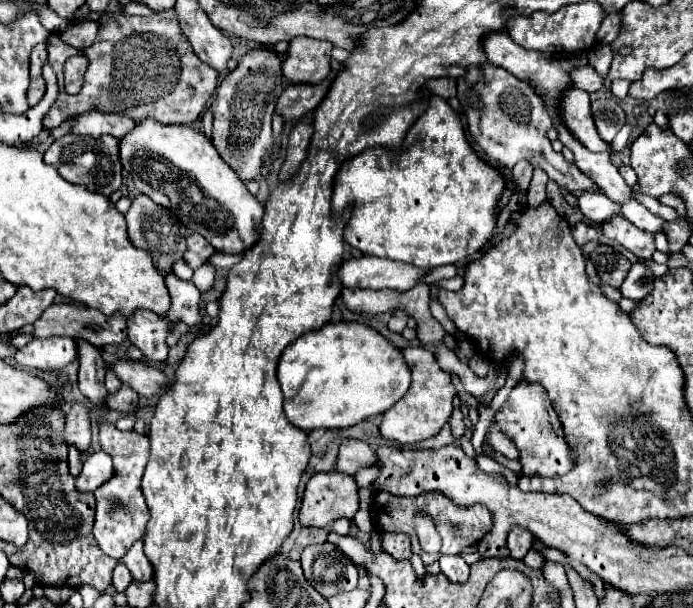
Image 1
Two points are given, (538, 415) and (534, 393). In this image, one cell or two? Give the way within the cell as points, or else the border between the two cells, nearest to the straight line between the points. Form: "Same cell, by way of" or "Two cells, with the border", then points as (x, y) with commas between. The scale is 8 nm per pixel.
Same cell, by way of (538, 404)

